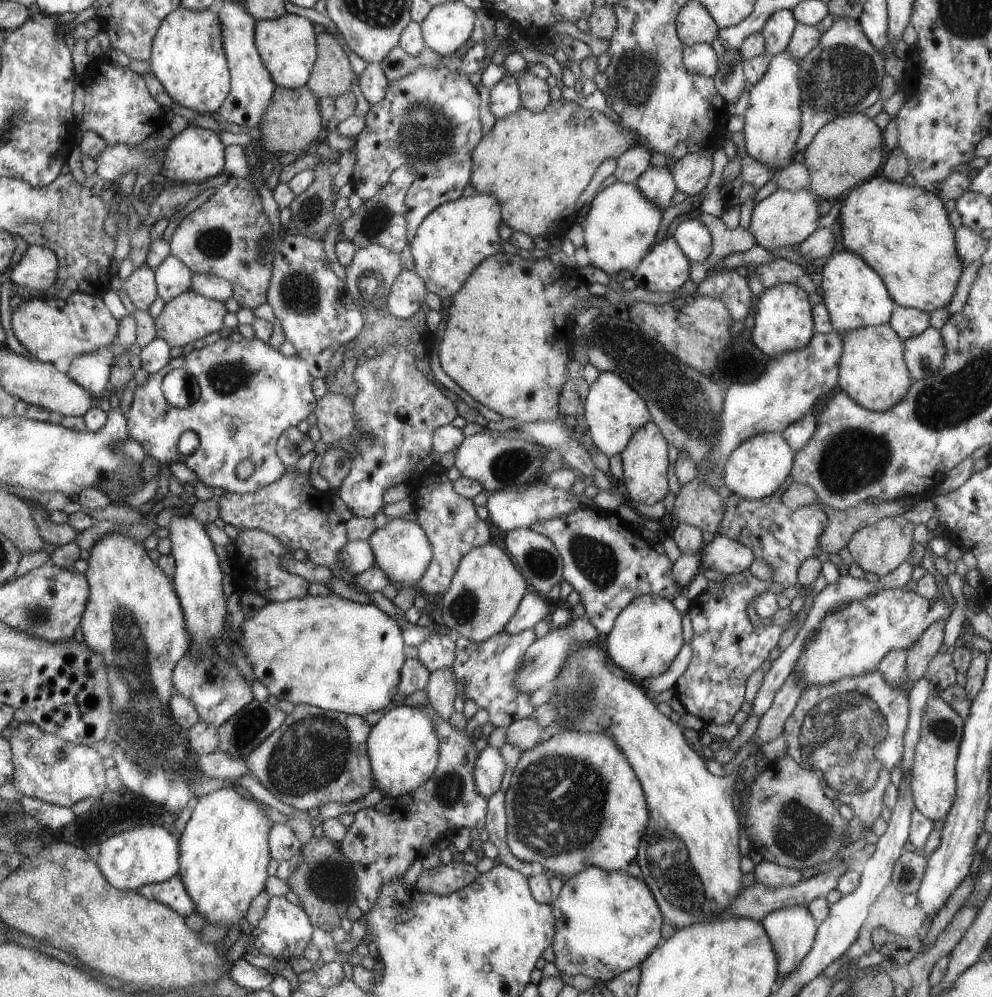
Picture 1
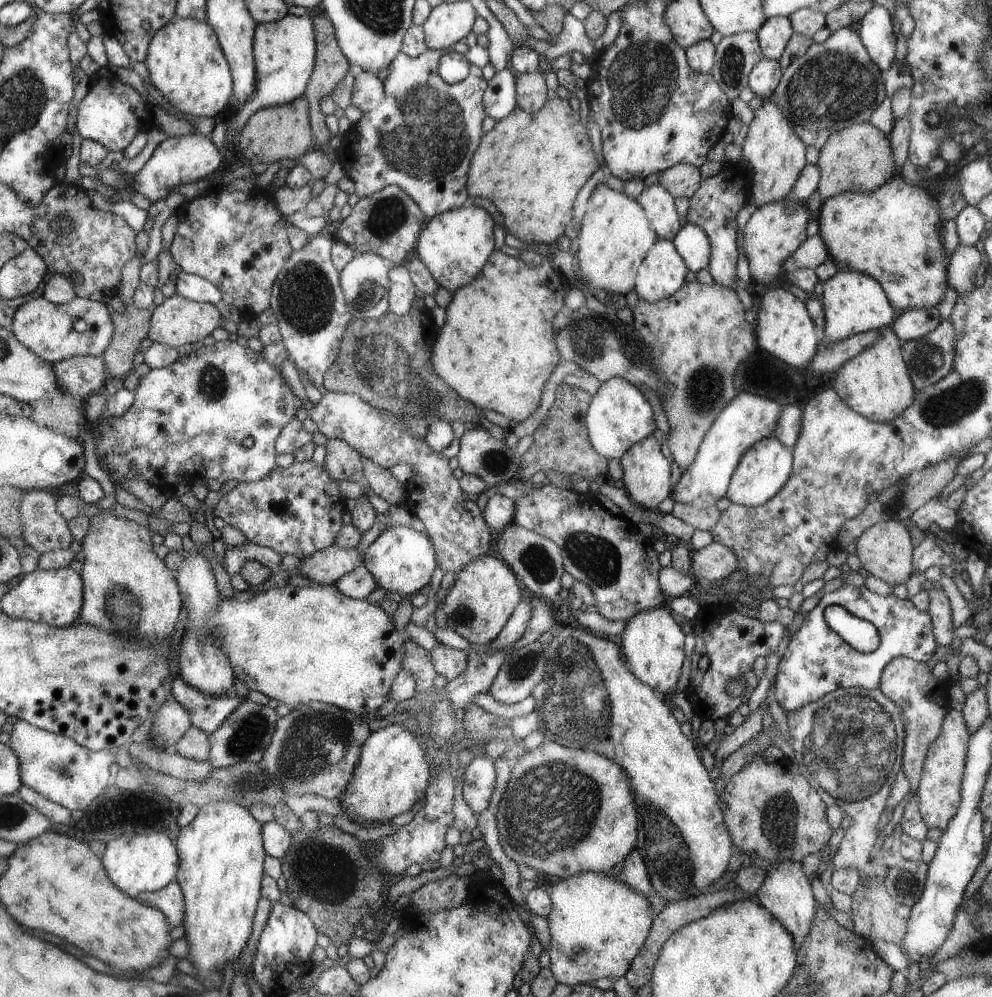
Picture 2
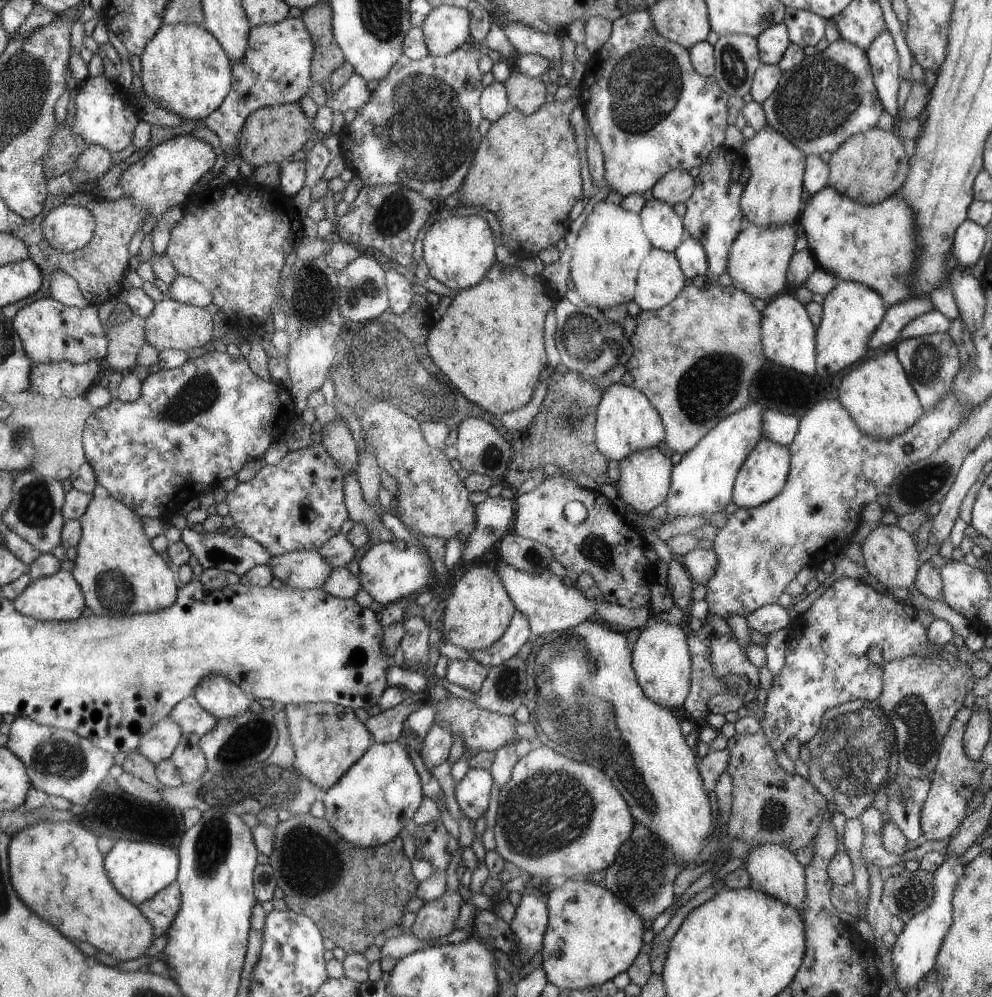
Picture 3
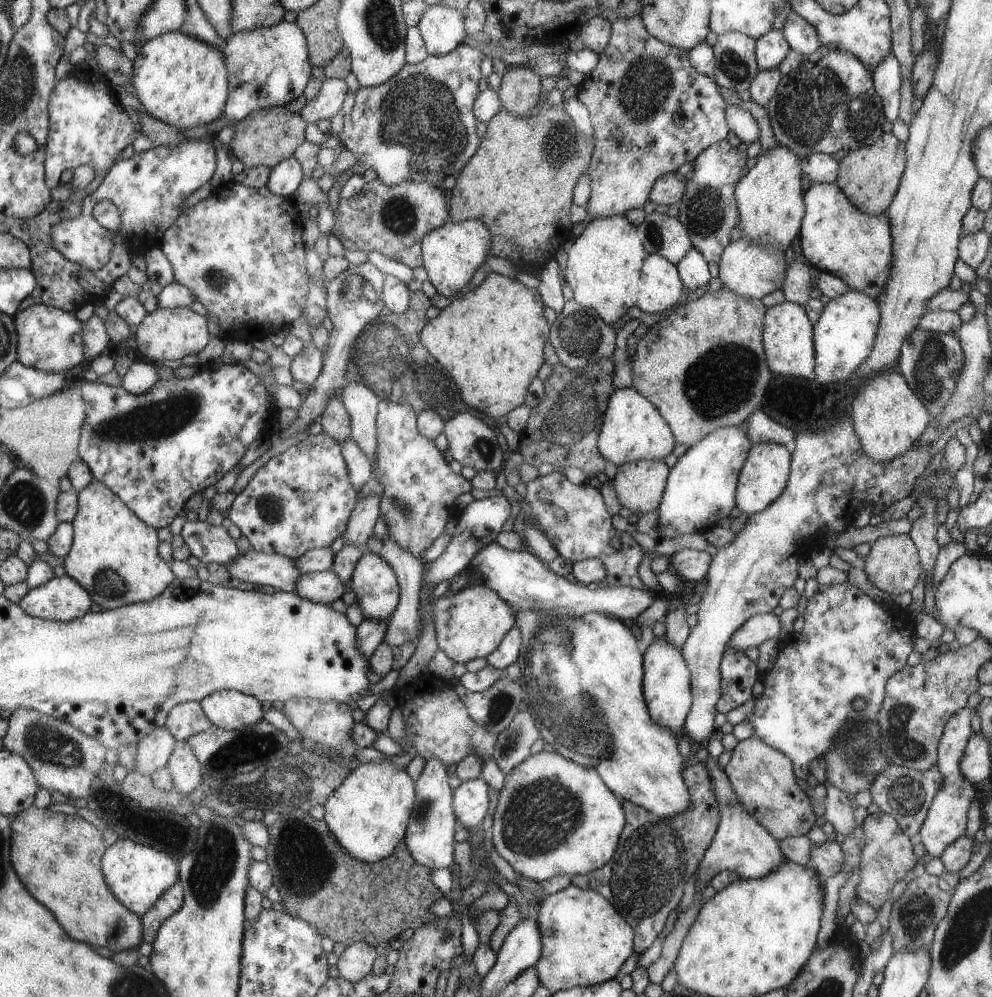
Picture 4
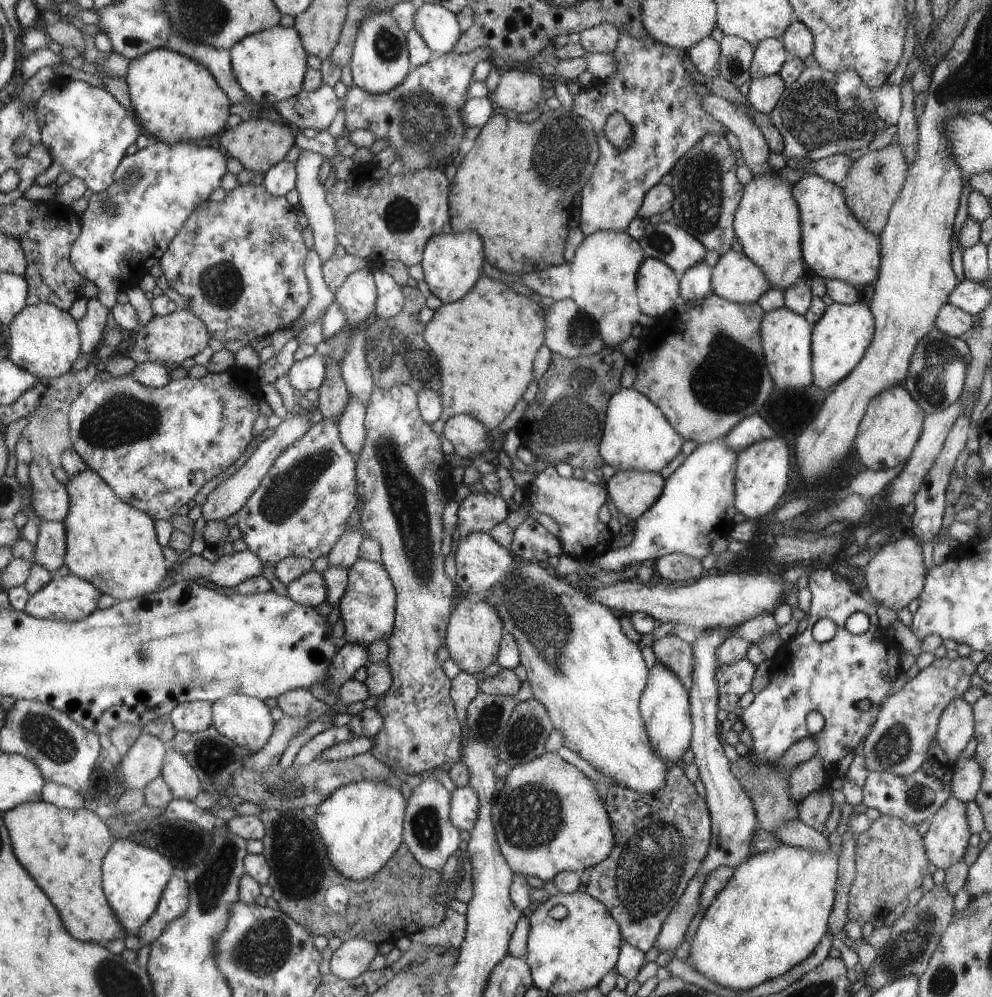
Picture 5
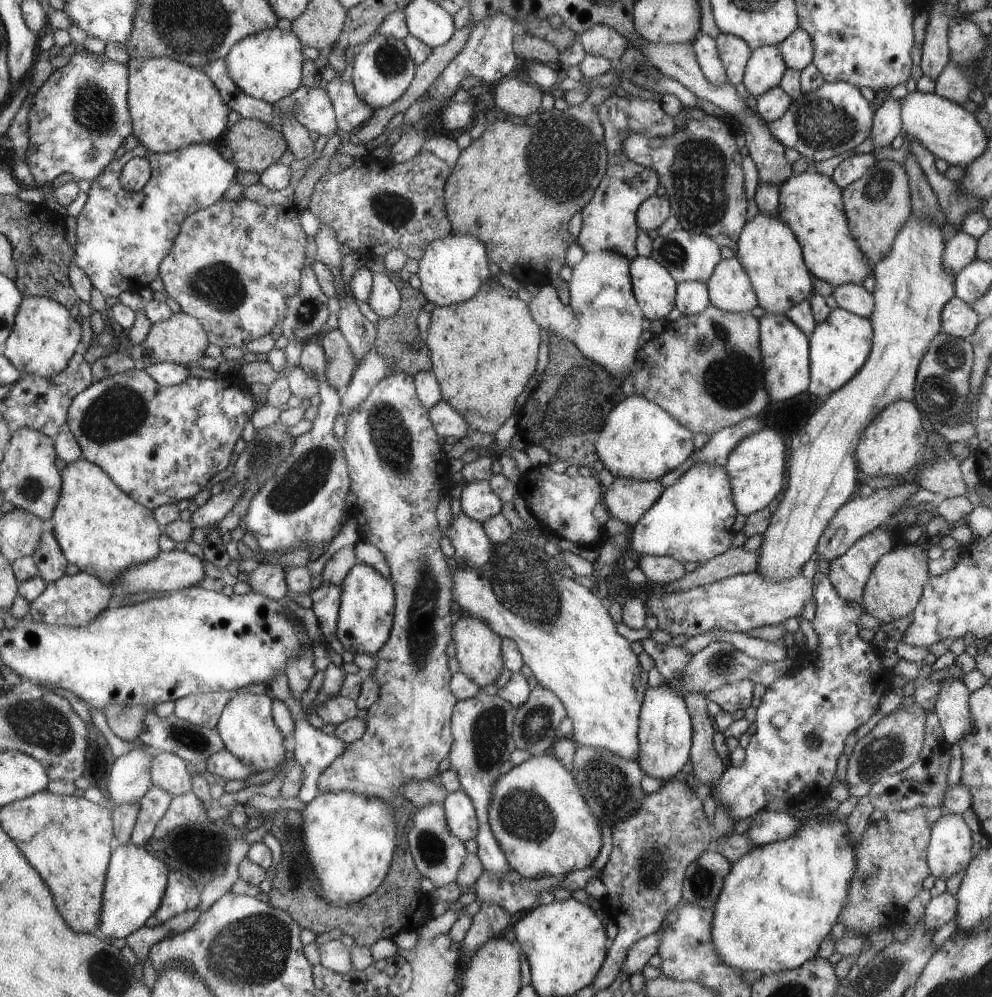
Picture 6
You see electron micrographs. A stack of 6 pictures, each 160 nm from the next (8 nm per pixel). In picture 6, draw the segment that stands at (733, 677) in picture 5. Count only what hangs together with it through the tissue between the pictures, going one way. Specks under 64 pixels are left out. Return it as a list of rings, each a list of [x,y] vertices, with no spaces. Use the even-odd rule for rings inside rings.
[[[743,679],[736,683],[727,683],[706,694],[706,700],[711,700],[721,711],[732,713],[734,710],[745,710],[751,702],[751,692],[755,683]]]

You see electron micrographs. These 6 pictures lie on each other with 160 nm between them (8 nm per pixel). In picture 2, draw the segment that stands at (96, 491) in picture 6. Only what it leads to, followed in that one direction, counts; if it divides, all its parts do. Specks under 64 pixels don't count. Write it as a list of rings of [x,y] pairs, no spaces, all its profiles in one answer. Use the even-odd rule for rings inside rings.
[[[111,510],[99,511],[91,517],[91,520],[92,527],[82,544],[85,554],[82,568],[85,584],[82,620],[87,624],[103,628],[109,634],[115,633],[124,645],[133,644],[147,648],[161,646],[165,642],[163,638],[167,638],[173,632],[182,598],[179,598],[178,584],[175,584],[171,570],[166,567],[164,560],[159,560],[159,556],[153,550],[155,548],[151,540],[153,533],[148,527],[117,516]]]

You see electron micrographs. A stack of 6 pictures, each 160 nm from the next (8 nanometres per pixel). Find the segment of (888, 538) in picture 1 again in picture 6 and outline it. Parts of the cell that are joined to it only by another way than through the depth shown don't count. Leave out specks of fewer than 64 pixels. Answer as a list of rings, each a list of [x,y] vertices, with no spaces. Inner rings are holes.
[[[913,543],[899,544],[886,552],[874,564],[859,604],[865,613],[877,618],[881,624],[891,624],[898,618],[911,614],[921,598],[921,588],[927,580],[927,554]]]

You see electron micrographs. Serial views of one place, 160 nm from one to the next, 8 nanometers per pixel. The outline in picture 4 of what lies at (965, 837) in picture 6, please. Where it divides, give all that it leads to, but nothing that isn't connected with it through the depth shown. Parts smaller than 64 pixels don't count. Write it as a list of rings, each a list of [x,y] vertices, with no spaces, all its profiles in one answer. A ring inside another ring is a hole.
[[[962,708],[955,711],[953,716],[946,722],[941,740],[937,746],[938,760],[936,765],[942,774],[942,781],[918,830],[927,858],[939,858],[954,840],[957,840],[964,834],[965,822],[967,822],[967,818],[965,818],[967,816],[967,808],[969,808],[971,800],[976,798],[973,786],[962,775],[960,768],[966,744],[969,742],[972,734],[969,727],[972,712],[971,708]]]

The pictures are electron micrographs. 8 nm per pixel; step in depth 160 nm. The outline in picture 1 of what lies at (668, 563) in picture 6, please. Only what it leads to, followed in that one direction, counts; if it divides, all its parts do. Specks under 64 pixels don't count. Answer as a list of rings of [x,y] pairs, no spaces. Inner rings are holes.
[[[715,534],[700,550],[699,570],[717,570],[725,575],[736,575],[747,570],[754,559],[750,548]]]

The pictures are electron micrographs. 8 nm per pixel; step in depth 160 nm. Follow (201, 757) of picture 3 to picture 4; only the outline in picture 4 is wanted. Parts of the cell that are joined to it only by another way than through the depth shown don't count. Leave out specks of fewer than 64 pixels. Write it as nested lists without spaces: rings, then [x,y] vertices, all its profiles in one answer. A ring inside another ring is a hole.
[[[173,741],[173,746],[164,767],[173,781],[173,791],[186,797],[201,780],[201,766],[190,746],[185,741]]]

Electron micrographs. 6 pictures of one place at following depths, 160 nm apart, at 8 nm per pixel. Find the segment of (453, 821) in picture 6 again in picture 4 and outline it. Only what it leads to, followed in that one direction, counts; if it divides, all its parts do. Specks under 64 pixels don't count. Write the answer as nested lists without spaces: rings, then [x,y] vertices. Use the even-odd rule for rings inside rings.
[[[480,776],[463,781],[454,790],[454,813],[465,829],[475,830],[489,808],[488,784]]]

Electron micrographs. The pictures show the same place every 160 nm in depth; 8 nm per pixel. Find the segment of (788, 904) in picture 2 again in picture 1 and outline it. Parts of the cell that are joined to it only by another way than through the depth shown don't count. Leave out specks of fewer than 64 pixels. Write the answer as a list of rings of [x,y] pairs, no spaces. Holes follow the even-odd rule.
[[[799,903],[794,905],[783,905],[778,909],[764,914],[760,920],[763,928],[766,929],[774,952],[778,956],[778,981],[785,979],[794,971],[801,960],[808,954],[813,946],[814,936],[817,934],[817,924],[808,911],[808,905]]]

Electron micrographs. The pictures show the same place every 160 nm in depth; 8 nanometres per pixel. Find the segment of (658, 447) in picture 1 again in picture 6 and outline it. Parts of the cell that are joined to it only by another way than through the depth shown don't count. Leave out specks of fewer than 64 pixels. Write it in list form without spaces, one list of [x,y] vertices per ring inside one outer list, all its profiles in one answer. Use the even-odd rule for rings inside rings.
[[[615,477],[601,501],[609,514],[632,527],[657,502],[665,489],[659,481],[638,481]]]

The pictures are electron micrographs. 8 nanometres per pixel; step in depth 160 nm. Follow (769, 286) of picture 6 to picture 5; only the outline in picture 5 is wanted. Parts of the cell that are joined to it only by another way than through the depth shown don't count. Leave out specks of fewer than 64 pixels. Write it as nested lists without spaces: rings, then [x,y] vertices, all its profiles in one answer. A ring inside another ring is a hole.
[[[775,171],[755,177],[743,186],[743,198],[733,220],[735,236],[741,252],[747,255],[769,278],[770,288],[782,292],[801,281],[803,276],[802,252],[799,252],[800,214],[793,190]]]

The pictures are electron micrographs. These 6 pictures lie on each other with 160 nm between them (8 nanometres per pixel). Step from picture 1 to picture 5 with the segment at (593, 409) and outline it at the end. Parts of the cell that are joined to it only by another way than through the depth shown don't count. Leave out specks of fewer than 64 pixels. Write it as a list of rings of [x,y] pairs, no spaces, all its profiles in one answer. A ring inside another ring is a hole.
[[[632,386],[620,388],[606,406],[605,427],[602,430],[599,454],[614,471],[636,470],[658,472],[679,452],[683,440],[675,432],[661,409]]]

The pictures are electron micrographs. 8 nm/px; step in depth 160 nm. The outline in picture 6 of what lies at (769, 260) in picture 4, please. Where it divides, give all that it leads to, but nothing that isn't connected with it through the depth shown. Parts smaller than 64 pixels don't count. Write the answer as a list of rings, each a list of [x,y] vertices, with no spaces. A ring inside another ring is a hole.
[[[736,256],[721,259],[704,283],[710,304],[723,312],[744,313],[758,304],[750,277]]]

